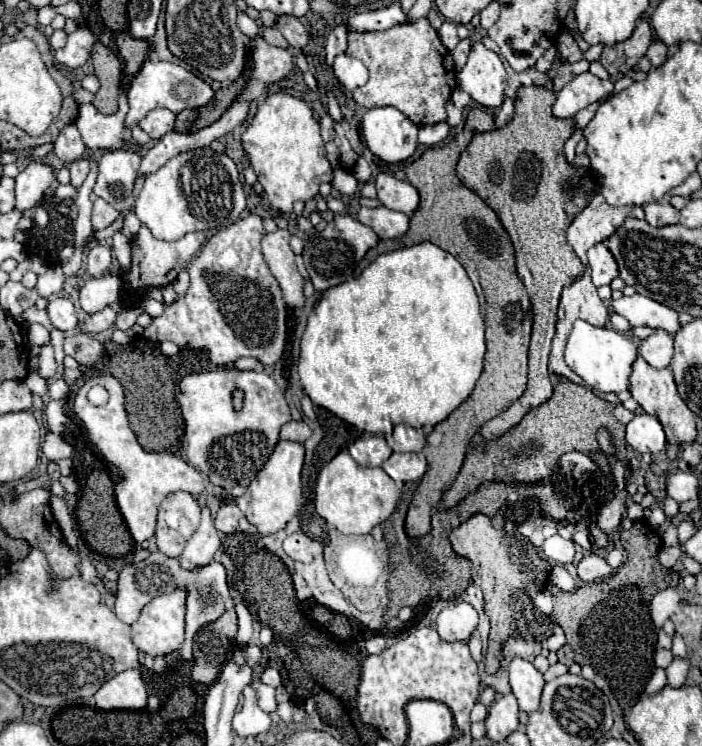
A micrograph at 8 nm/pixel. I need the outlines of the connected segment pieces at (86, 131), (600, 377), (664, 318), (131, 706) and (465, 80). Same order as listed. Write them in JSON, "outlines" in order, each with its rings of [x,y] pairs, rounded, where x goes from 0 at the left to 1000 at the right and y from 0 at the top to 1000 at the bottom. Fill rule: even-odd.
{"outlines":[[[[117,139],[114,153],[108,158],[108,169],[117,180],[120,193],[128,201],[160,201],[171,198],[174,190],[174,174],[179,161],[182,142],[170,142],[165,153],[142,153],[131,139]]],[[[835,429],[818,432],[803,466],[803,483],[809,493],[818,496],[835,512],[838,520],[852,525],[875,525],[875,528],[895,523],[895,504],[906,477],[909,477],[909,469],[892,448],[860,437],[858,440],[843,437]]],[[[915,394],[903,397],[886,397],[883,402],[872,405],[872,416],[889,424],[900,437],[923,437],[923,440],[946,440],[949,445],[960,448],[969,434],[966,434],[966,421]]],[[[202,895],[177,898],[160,912],[142,920],[134,930],[135,948],[148,953],[202,952],[211,941],[208,917],[202,909]]],[[[675,56],[667,83],[652,94],[652,115],[692,145],[709,145],[718,134],[721,94],[709,72],[695,67],[687,56]]]]}

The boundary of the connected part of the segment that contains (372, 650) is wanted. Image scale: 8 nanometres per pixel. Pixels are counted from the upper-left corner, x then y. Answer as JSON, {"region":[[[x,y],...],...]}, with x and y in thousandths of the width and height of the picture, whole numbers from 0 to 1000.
{"region":[[[530,853],[527,858],[521,858],[521,874],[524,877],[541,877],[547,869],[550,869],[547,853]]]}

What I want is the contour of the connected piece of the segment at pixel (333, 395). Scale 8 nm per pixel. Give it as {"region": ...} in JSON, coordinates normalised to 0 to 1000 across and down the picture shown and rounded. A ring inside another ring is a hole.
{"region":[[[601,324],[601,327],[584,330],[584,332],[570,332],[570,335],[561,335],[561,338],[553,338],[553,340],[541,340],[510,373],[496,375],[490,381],[481,381],[476,386],[467,386],[464,391],[459,391],[456,405],[450,408],[447,418],[439,424],[436,442],[433,442],[433,450],[430,450],[430,458],[427,458],[425,504],[427,504],[433,525],[442,531],[442,536],[450,544],[459,544],[459,547],[470,550],[473,555],[479,555],[481,560],[507,571],[516,579],[547,584],[558,603],[563,571],[578,568],[578,571],[601,576],[608,570],[618,575],[624,566],[630,566],[641,552],[647,552],[672,528],[675,515],[687,501],[689,469],[692,469],[692,464],[689,464],[689,426],[687,426],[687,418],[684,418],[684,405],[681,405],[678,389],[675,389],[664,362],[658,359],[658,354],[644,340],[632,338],[630,332],[624,332],[615,324]],[[538,416],[544,416],[544,432],[538,432],[538,437],[533,437],[533,442],[527,442],[527,426],[533,426],[533,421],[538,421]]]}

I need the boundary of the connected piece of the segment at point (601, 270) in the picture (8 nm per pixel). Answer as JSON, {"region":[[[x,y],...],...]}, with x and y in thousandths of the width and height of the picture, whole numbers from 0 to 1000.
{"region":[[[855,324],[838,335],[838,351],[843,362],[843,378],[846,383],[869,381],[880,370],[880,357],[869,340],[869,335]]]}

